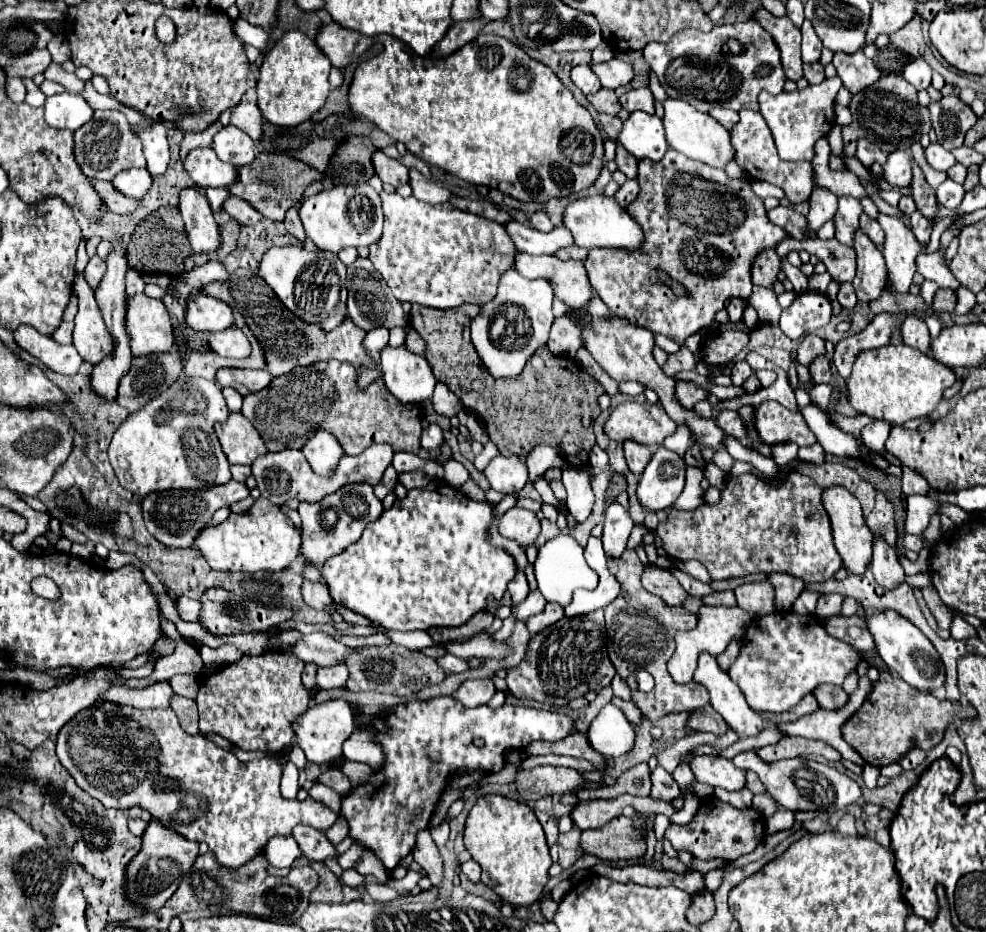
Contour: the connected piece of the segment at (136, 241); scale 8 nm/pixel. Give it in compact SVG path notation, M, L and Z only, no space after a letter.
M160 207L150 213L132 233L132 241L128 245L128 261L140 275L156 275L166 273L168 277L178 275L184 271L184 259L190 255L190 241L188 233L180 221L178 207Z

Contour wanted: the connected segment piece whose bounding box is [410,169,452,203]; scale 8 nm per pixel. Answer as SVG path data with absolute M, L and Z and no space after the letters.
M410 169L410 187L412 187L412 195L426 203L446 203L448 197L452 195L446 187L442 187L436 181L428 181L416 169Z

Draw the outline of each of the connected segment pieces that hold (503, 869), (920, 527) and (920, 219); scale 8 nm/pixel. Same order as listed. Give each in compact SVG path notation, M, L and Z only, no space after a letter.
M482 795L470 809L464 829L464 845L482 867L482 883L512 905L532 905L538 901L552 865L544 829L534 811L504 795Z
M913 494L906 497L906 521L904 533L922 535L930 527L930 515L938 513L938 501L926 495Z
M914 211L914 213L910 215L910 221L912 221L912 227L914 227L916 239L918 239L922 245L928 245L934 223L932 223L930 219L926 219L926 217L924 217L922 213L918 213L918 211Z

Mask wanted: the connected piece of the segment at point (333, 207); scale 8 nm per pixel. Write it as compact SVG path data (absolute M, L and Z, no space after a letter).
M336 185L312 197L304 197L300 205L300 219L314 245L330 253L338 253L344 247L366 247L378 241L384 221L380 197L370 185Z

